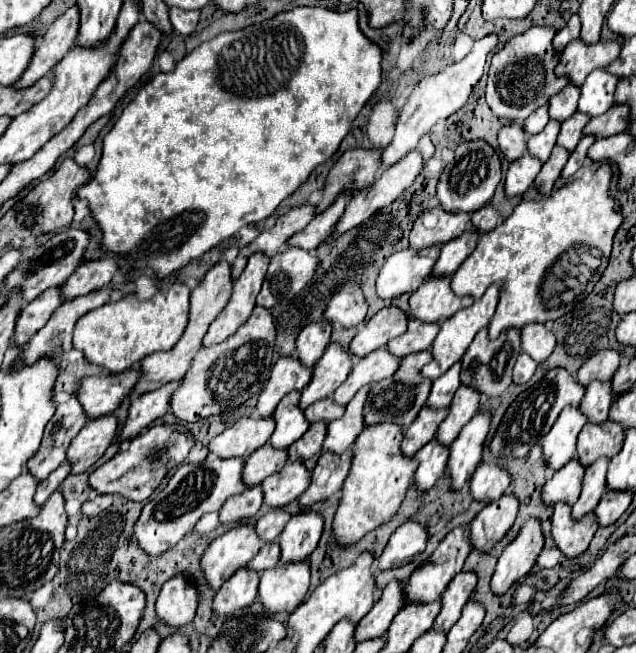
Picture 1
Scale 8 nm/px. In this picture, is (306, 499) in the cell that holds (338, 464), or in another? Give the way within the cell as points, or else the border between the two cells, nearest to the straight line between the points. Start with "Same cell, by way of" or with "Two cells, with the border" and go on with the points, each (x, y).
Same cell, by way of (327, 490)

